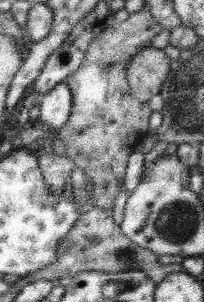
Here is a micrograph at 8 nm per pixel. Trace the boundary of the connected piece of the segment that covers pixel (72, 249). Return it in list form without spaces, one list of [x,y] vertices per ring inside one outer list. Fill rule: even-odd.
[[[94,207],[91,211],[91,225],[89,227],[75,225],[70,234],[62,241],[62,245],[58,249],[58,258],[49,266],[43,267],[42,270],[27,274],[25,285],[38,279],[52,281],[65,275],[73,277],[84,271],[122,272],[127,270],[141,270],[155,283],[163,281],[170,273],[183,271],[181,264],[161,265],[157,255],[149,249],[136,245],[123,235],[120,227],[115,224],[115,220],[111,219],[111,211],[105,210],[103,213],[100,208]],[[103,215],[105,215],[105,221],[103,221]]]

